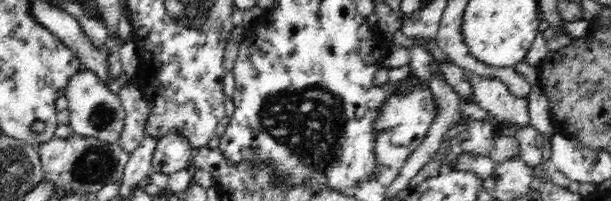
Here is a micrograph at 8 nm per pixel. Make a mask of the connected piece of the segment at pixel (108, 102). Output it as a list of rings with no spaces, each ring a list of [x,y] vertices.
[[[90,70],[75,73],[67,83],[65,98],[68,100],[70,124],[74,136],[79,138],[96,138],[109,144],[117,143],[124,129],[125,109],[118,97],[100,78]]]

